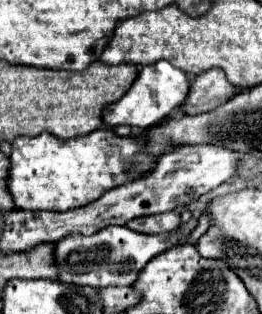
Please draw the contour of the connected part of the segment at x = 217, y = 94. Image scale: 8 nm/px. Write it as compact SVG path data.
M208 69L200 75L196 75L190 83L190 95L182 105L182 111L188 115L206 113L214 107L220 107L224 101L238 95L240 89L236 89L224 75L222 69Z

